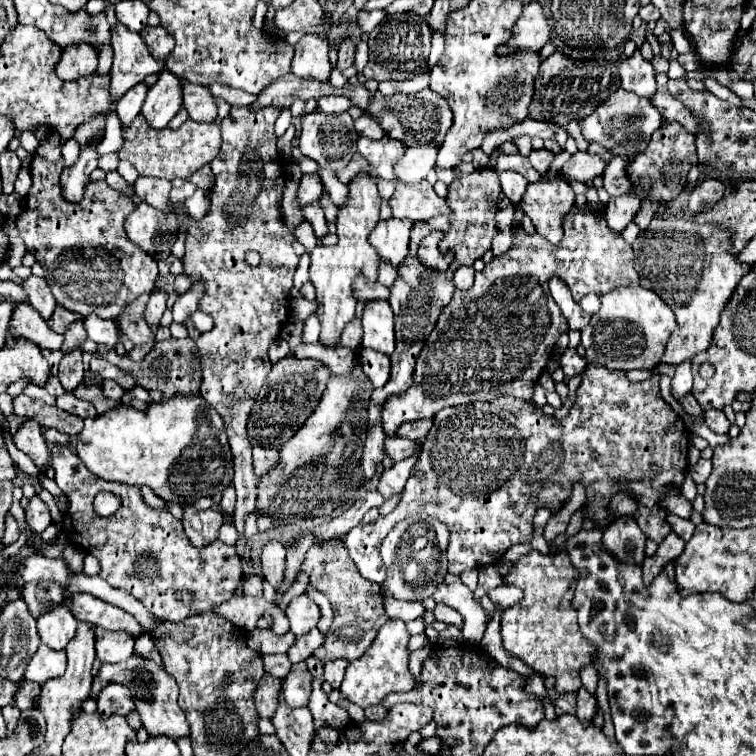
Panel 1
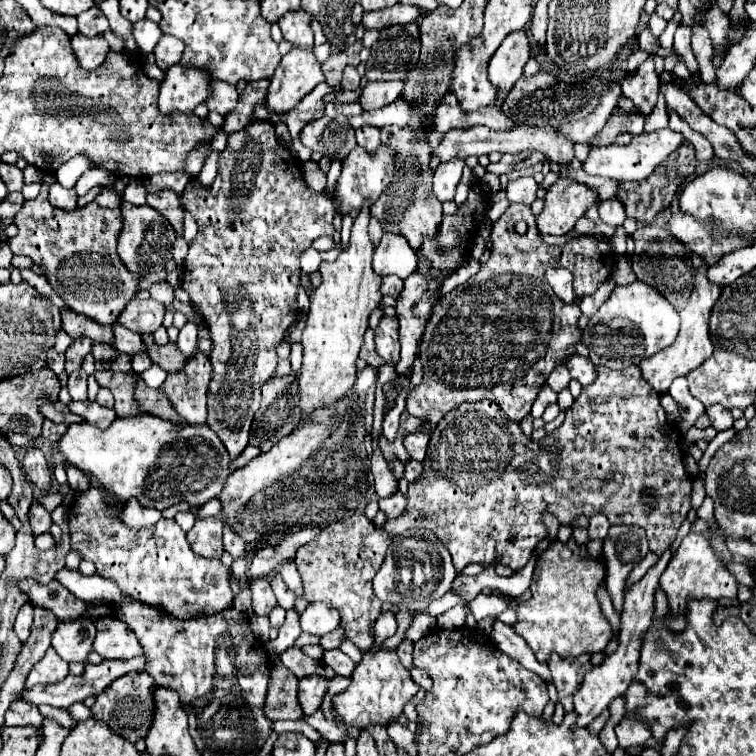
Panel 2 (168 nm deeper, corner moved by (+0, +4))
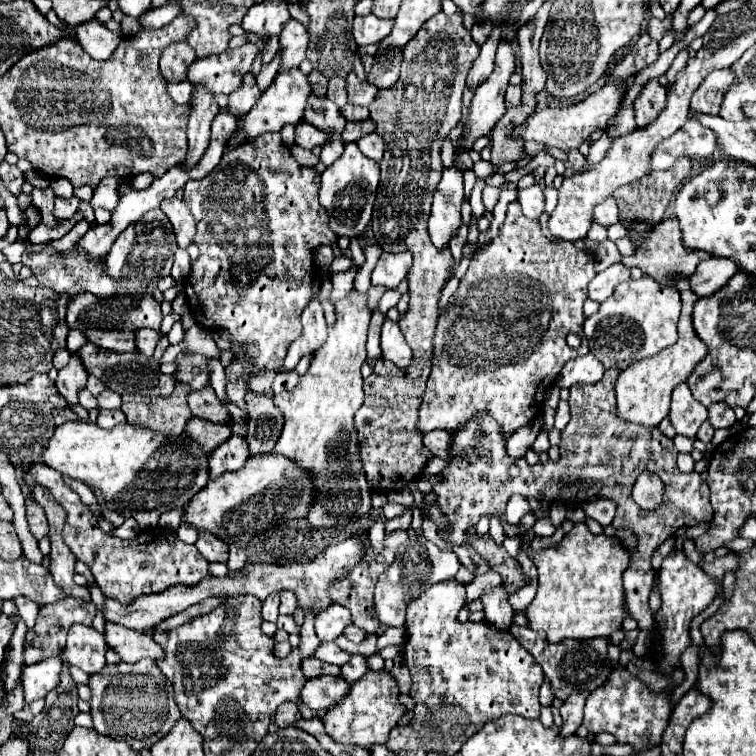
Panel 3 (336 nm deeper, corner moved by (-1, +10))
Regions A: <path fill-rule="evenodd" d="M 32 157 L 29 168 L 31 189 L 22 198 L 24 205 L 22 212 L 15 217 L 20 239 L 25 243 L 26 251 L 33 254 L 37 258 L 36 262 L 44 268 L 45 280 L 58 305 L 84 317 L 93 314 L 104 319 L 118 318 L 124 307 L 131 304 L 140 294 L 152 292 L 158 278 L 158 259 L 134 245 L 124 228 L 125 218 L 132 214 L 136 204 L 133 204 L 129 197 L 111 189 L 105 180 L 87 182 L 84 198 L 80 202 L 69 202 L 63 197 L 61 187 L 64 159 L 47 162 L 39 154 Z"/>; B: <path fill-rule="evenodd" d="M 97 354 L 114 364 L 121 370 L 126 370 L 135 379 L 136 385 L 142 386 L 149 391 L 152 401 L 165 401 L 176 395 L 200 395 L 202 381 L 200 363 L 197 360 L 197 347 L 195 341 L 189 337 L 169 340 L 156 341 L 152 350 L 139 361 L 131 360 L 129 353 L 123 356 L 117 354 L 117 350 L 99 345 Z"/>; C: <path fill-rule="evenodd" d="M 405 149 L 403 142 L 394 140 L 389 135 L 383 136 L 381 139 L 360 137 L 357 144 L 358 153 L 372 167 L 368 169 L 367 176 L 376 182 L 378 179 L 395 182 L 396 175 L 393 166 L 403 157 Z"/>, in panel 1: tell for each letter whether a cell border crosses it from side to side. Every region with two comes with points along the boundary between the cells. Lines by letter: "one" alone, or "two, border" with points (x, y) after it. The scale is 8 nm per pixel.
A: one
B: one
C: one

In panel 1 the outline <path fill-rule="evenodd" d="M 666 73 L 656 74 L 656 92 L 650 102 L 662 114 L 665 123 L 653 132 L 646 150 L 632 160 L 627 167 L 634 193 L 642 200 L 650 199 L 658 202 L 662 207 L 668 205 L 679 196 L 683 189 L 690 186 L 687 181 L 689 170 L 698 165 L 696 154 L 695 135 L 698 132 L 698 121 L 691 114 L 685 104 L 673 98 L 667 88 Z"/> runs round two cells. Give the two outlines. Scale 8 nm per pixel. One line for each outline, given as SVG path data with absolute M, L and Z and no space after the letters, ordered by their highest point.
M666 73L656 74L656 92L650 102L662 114L664 121L679 122L689 133L696 135L698 132L698 121L685 104L671 96L667 88L667 81L669 80Z
M665 121L653 132L646 150L632 160L627 173L634 186L633 192L638 193L642 200L650 199L660 203L662 208L668 207L683 189L690 186L687 175L695 165L698 165L695 135L679 122Z

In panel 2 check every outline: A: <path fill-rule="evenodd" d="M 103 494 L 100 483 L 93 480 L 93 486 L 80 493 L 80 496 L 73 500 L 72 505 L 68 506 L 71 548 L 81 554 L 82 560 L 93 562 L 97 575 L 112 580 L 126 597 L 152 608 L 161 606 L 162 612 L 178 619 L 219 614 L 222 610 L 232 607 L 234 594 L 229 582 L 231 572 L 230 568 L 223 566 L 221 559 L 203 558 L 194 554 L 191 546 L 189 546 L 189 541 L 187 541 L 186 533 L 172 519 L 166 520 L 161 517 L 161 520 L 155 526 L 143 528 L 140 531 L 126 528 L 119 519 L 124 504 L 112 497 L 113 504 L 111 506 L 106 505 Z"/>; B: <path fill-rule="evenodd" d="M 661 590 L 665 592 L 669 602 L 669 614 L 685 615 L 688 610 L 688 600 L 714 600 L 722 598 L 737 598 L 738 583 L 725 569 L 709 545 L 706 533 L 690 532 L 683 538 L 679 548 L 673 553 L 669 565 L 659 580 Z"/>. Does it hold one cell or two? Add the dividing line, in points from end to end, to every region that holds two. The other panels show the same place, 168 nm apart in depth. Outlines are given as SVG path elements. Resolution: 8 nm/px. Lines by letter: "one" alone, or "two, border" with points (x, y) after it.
A: one
B: one

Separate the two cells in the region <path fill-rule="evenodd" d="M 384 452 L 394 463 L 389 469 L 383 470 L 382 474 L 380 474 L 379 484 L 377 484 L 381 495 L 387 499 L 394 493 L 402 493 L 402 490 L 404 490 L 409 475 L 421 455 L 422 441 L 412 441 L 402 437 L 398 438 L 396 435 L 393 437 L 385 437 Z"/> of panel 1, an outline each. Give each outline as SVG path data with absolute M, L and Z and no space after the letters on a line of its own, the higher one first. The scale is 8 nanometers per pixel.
M385 437L384 452L393 463L410 458L416 453L416 441L408 438Z
M416 441L416 453L410 458L405 458L394 463L389 469L384 469L380 474L377 488L383 497L390 498L394 493L402 493L413 467L417 463L422 452L422 441Z

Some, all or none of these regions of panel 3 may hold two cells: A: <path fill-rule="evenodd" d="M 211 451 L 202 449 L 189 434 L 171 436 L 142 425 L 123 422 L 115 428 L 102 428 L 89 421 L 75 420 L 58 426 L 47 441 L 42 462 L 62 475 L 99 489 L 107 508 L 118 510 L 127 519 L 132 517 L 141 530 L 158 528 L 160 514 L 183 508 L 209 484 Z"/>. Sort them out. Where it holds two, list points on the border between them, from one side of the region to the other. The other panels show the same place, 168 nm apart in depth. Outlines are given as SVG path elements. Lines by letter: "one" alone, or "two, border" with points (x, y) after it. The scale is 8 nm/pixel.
A: one

